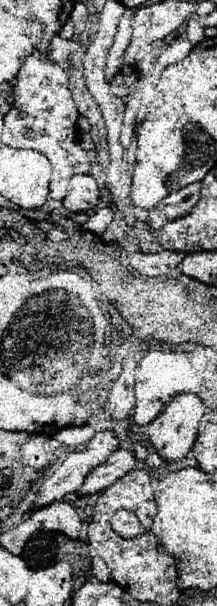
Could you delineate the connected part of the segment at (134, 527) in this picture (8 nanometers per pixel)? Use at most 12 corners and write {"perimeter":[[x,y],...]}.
{"perimeter":[[119,510],[111,518],[117,536],[131,539],[138,535],[138,518]]}

